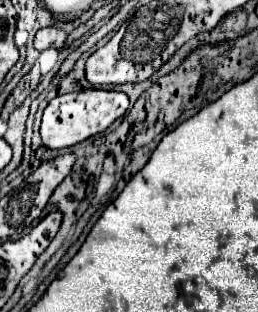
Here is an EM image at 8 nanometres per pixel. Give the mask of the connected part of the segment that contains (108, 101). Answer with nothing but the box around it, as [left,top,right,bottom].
[41,89,129,149]

